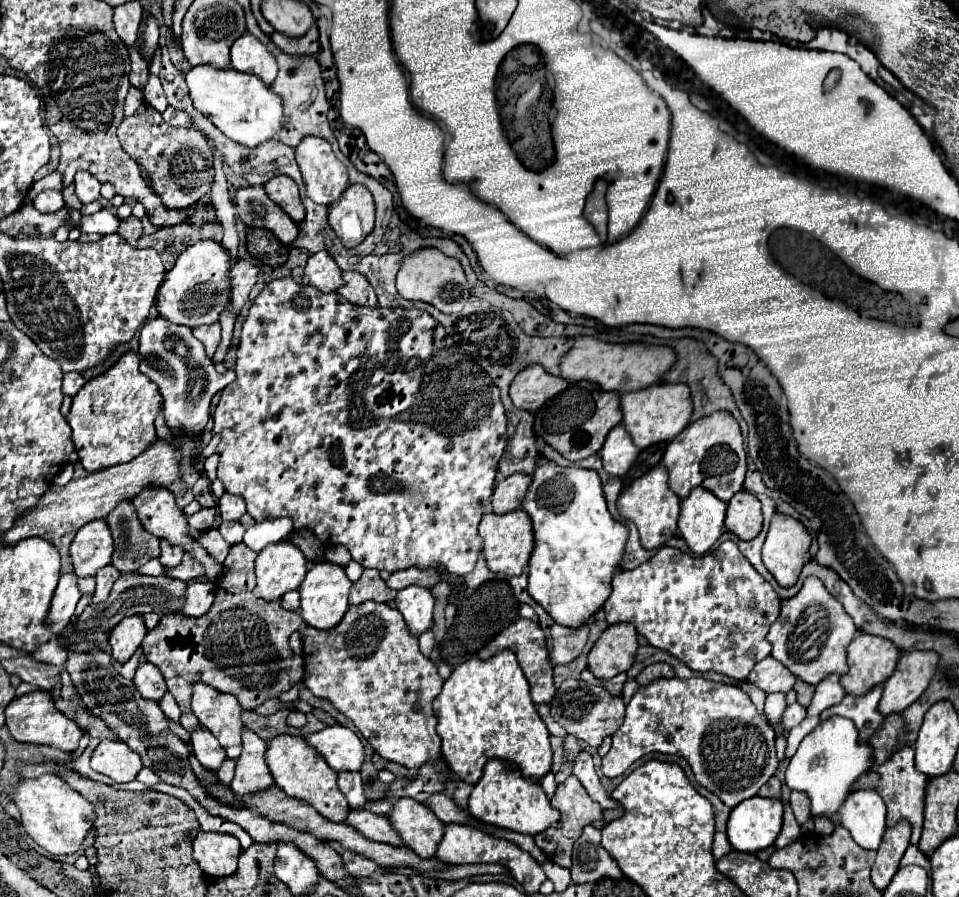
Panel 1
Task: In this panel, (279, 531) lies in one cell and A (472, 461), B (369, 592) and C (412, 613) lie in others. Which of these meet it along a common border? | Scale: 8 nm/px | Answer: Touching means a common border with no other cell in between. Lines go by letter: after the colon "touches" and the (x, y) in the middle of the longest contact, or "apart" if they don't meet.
A: touches (277, 517)
B: apart
C: apart

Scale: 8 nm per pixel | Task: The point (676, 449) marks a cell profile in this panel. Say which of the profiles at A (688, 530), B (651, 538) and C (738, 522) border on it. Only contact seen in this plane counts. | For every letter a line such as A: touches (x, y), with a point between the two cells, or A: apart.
A: touches (708, 491)
B: touches (667, 482)
C: touches (734, 494)

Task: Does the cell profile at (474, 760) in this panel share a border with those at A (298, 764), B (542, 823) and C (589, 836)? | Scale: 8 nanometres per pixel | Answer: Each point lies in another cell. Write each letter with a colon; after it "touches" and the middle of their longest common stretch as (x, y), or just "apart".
A: apart
B: touches (509, 762)
C: apart

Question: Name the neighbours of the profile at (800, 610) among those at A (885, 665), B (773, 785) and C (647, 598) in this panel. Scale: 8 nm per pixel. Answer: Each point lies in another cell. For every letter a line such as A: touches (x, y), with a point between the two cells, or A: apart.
A: touches (846, 655)
B: apart
C: touches (770, 628)

